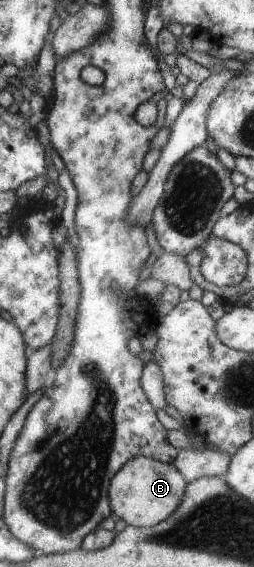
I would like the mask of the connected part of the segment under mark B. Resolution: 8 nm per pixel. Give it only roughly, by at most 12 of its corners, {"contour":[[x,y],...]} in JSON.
{"contour":[[134,456],[112,478],[113,516],[167,520],[186,492],[175,464]]}

